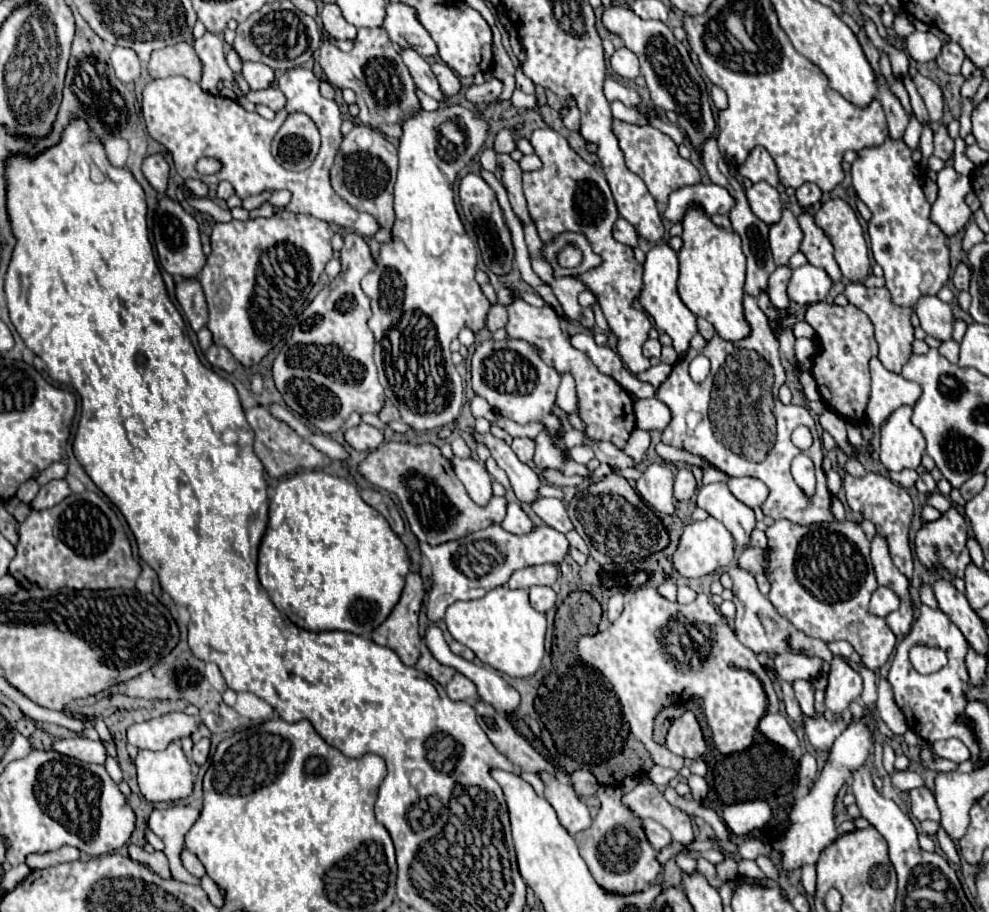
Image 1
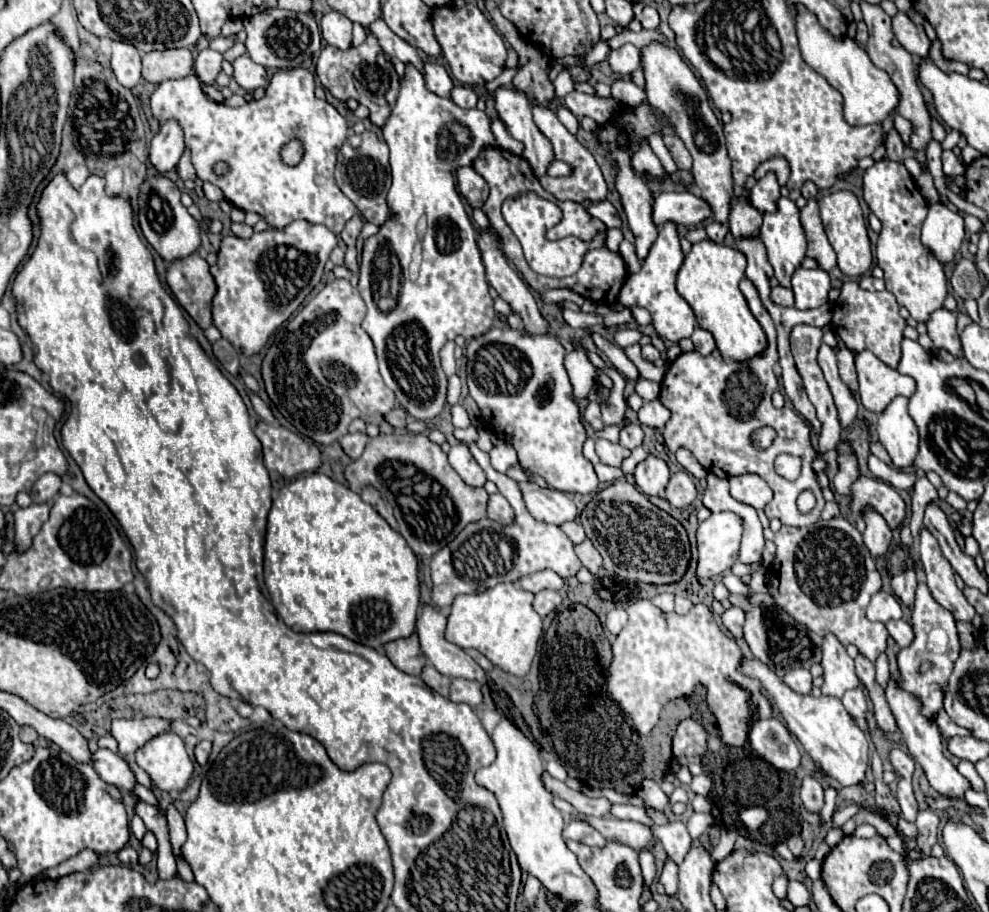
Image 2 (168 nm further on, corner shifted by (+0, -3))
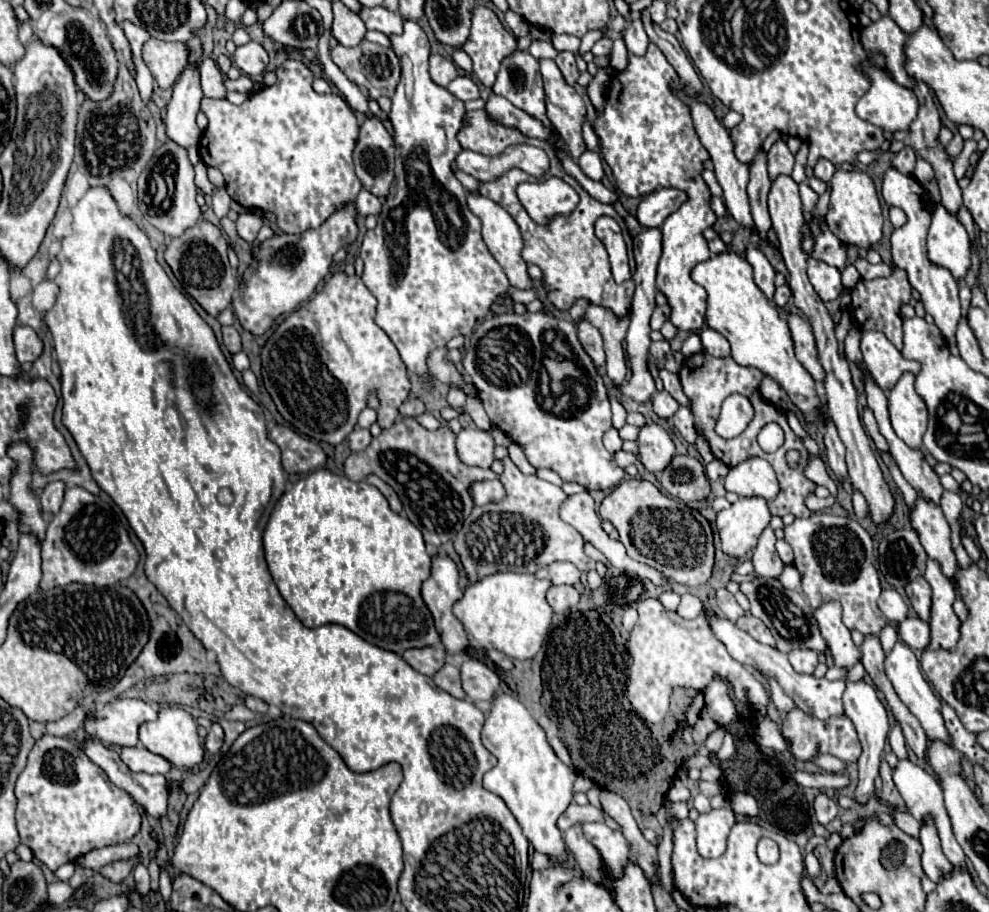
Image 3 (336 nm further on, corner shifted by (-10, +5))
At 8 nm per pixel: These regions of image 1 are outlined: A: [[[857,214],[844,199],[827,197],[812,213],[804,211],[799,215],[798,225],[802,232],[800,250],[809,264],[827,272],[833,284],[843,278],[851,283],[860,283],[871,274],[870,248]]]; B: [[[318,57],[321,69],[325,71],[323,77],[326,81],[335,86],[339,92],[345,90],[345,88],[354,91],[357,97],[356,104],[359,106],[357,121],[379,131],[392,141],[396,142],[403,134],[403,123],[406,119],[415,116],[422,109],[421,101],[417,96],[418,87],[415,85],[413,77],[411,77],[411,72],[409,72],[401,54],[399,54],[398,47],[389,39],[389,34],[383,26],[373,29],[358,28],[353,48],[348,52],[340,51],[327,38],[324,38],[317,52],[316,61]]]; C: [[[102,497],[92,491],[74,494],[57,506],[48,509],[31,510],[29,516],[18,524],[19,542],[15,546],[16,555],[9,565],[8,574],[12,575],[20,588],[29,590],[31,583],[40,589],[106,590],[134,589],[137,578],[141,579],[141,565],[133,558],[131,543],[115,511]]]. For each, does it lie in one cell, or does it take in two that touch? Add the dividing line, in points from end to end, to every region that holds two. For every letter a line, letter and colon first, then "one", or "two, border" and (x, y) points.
A: two, border (812, 212), (814, 222), (823, 231), (833, 247), (833, 258), (843, 277)
B: one
C: one

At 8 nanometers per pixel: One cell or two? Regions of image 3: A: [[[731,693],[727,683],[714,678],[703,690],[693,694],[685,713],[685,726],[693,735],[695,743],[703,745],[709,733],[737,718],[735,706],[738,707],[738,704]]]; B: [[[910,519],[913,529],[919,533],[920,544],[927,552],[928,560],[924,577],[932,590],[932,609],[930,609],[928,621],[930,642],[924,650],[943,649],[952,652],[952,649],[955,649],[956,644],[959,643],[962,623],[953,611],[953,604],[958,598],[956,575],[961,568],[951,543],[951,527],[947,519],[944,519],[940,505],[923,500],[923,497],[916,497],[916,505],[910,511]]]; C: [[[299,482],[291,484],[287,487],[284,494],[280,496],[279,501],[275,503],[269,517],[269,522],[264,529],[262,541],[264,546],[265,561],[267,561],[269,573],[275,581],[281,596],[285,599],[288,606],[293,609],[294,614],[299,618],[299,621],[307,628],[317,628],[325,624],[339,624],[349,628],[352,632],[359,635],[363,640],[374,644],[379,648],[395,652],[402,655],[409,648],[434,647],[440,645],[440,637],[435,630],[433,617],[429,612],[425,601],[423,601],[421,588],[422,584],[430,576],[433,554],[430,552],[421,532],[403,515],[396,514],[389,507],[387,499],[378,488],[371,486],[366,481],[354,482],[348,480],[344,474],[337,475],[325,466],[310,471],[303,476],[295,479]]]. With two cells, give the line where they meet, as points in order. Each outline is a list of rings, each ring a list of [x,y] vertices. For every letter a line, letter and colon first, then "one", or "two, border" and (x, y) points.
A: one
B: two, border (928, 559), (934, 559), (938, 563), (940, 571), (956, 587)
C: one

